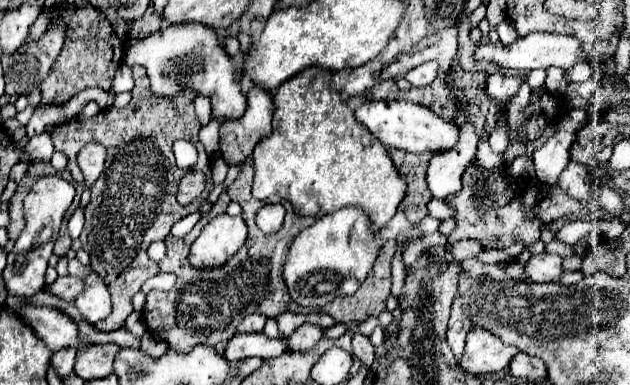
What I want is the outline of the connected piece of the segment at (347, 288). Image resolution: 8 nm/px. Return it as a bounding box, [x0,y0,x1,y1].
[284,206,380,308]

